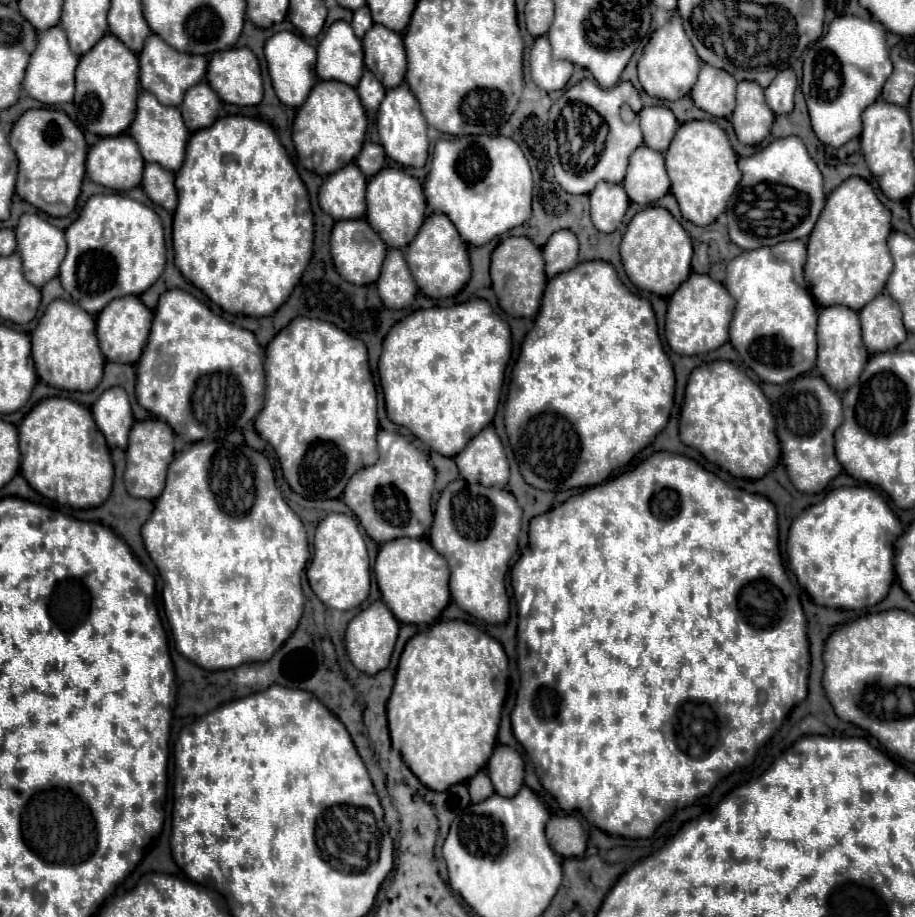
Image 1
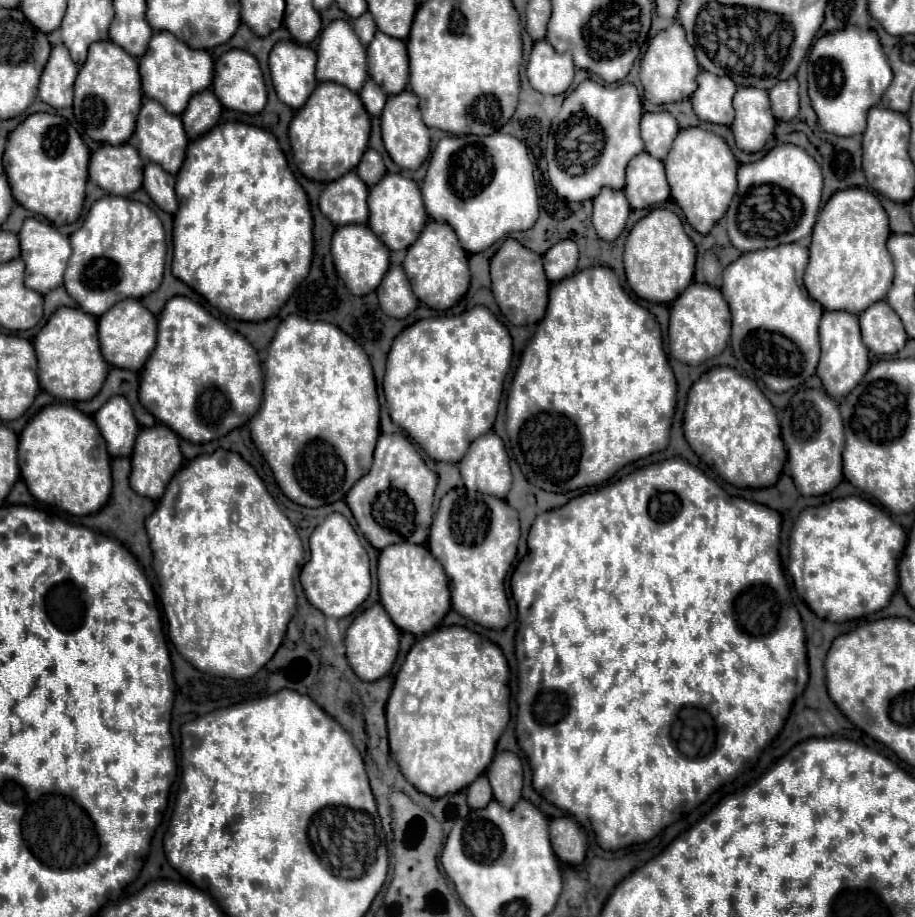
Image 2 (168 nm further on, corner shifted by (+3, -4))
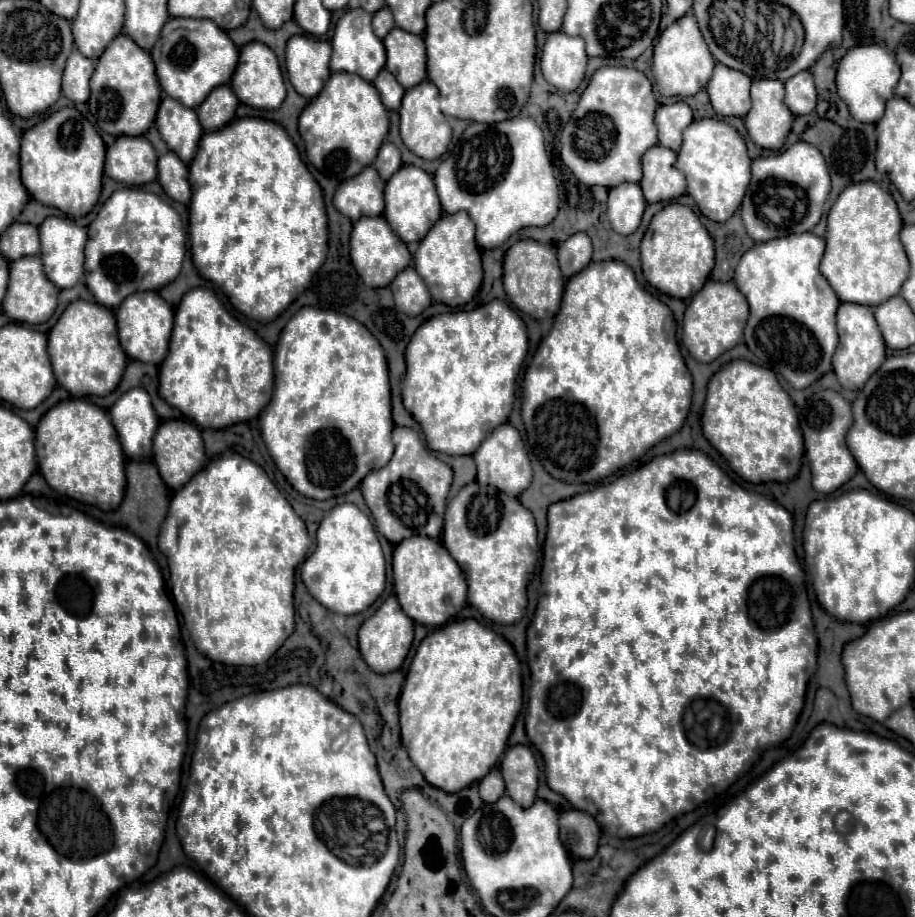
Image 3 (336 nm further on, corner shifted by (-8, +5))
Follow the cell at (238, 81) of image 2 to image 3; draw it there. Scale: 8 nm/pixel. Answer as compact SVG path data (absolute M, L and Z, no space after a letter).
M252 41L252 43L246 43L244 47L240 47L238 67L232 75L230 87L234 89L234 93L238 95L238 99L242 103L256 107L256 109L278 109L286 97L286 87L282 81L282 73L280 73L276 55L270 47L266 47L264 43L258 43L258 41Z

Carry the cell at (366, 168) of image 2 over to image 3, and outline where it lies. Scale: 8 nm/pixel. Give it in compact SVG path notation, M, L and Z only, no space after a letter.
M384 141L382 147L380 147L380 151L378 151L378 157L374 159L372 165L382 175L382 179L388 181L390 175L394 175L394 171L398 171L402 167L400 151L390 141Z

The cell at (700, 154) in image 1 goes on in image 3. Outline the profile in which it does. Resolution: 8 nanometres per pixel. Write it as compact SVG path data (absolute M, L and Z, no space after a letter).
M698 119L684 131L676 167L686 175L688 195L696 201L700 213L716 223L724 223L742 203L752 177L750 163L746 143L734 127L720 119Z

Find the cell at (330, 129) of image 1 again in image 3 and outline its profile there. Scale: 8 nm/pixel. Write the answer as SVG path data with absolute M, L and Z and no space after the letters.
M332 73L320 95L304 107L298 129L306 143L308 161L322 175L344 181L374 161L388 133L388 111L372 83L358 79L358 75Z

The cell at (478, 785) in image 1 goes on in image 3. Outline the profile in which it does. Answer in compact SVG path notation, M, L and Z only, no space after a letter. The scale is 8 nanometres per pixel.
M498 767L490 769L490 773L480 781L480 797L486 803L496 803L504 795L504 779Z

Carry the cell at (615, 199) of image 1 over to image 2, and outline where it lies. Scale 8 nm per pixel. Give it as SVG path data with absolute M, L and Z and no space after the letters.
M603 188L603 192L593 198L593 226L603 240L615 240L629 218L631 206L627 204L623 190Z

